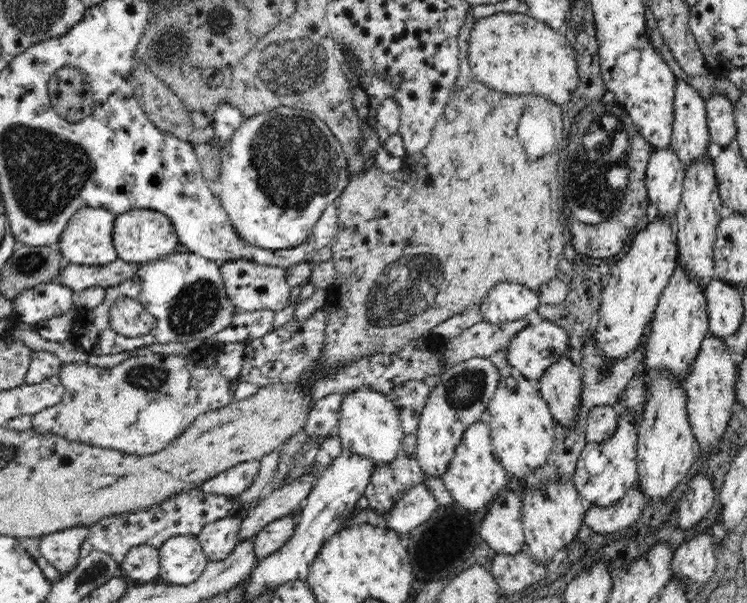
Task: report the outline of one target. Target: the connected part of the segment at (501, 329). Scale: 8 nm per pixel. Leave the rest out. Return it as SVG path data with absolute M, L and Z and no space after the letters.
M524 320L502 324L478 322L446 342L446 350L442 352L440 361L444 363L445 369L449 369L471 358L489 359L500 349L506 349L513 336L524 327Z

